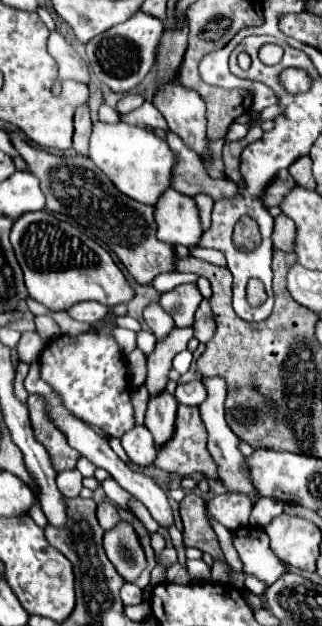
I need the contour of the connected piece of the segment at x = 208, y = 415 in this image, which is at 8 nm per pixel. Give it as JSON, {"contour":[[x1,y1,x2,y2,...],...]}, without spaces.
{"contour":[[203,378,205,386,207,386,207,392,209,392,209,398,199,406,201,410,201,418,205,422,205,428,209,432,209,452,217,464,217,474,219,474,219,480,223,482,223,486,227,488,227,492,235,492,235,494,245,494,253,504,263,498,261,494,257,494,257,490,253,488,253,484,249,482,249,468,247,468,247,460,245,456,241,454,239,450,239,444,241,440,233,434,233,430,227,426,225,422,225,416,223,416,223,402,225,402,225,380,223,378]]}

